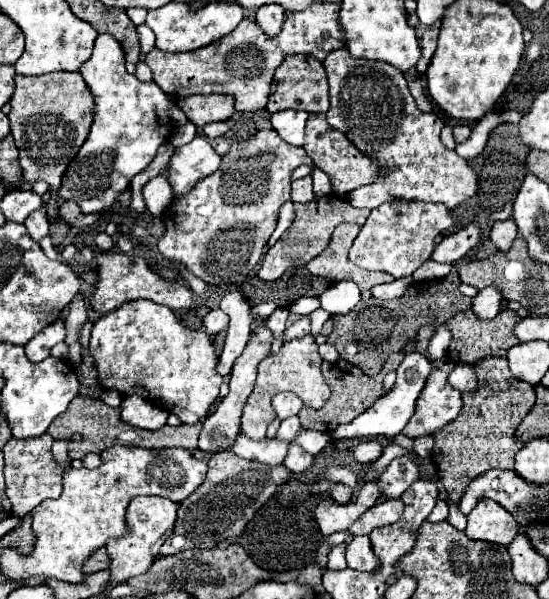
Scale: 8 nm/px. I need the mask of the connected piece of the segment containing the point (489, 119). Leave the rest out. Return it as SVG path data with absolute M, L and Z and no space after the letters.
M511 110L511 112L503 112L503 114L489 112L489 114L485 114L485 116L477 122L477 126L473 128L469 140L463 142L463 144L459 144L459 146L455 148L455 152L457 152L461 158L471 160L471 158L475 158L477 154L483 152L483 148L485 148L485 144L487 144L487 138L489 138L489 134L491 134L491 130L493 130L495 126L499 126L499 124L503 124L503 122L519 122L519 120L521 120L521 114L519 114L519 112L513 112L513 110Z

